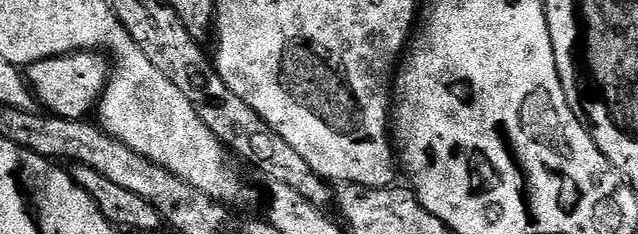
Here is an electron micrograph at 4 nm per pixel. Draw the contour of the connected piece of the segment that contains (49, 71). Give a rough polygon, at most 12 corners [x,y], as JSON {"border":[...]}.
{"border":[[74,51],[27,67],[46,112],[85,119],[111,74],[104,54]]}

